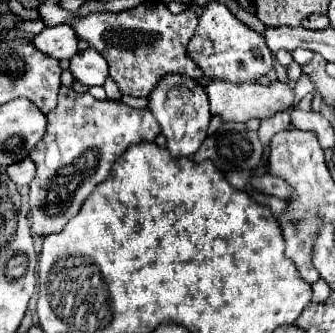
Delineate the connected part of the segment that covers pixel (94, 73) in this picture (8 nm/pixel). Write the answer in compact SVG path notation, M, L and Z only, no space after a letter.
M87 47L85 51L79 51L75 53L75 57L71 59L71 67L69 71L73 73L73 77L87 85L87 87L93 87L93 85L103 85L105 79L109 77L109 67L107 67L107 61L103 59L103 55L91 47Z

